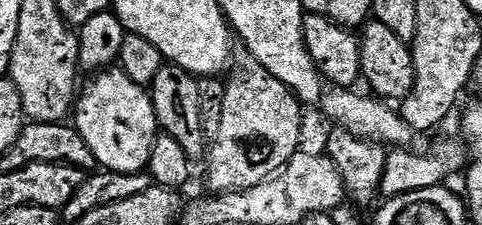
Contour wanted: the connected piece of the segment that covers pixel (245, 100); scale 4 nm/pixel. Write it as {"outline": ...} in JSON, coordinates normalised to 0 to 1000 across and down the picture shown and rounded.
{"outline":[[[533,280],[517,284],[490,311],[469,360],[456,600],[440,618],[432,662],[434,853],[444,867],[531,831],[577,773],[622,676],[627,453],[581,369],[581,351],[573,351],[573,333],[560,333]]]}

